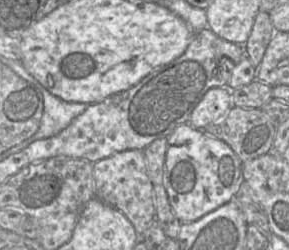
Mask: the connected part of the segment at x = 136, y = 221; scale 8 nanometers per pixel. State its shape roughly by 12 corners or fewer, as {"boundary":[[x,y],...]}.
{"boundary":[[143,150],[94,162],[94,196],[143,234],[156,214]]}

